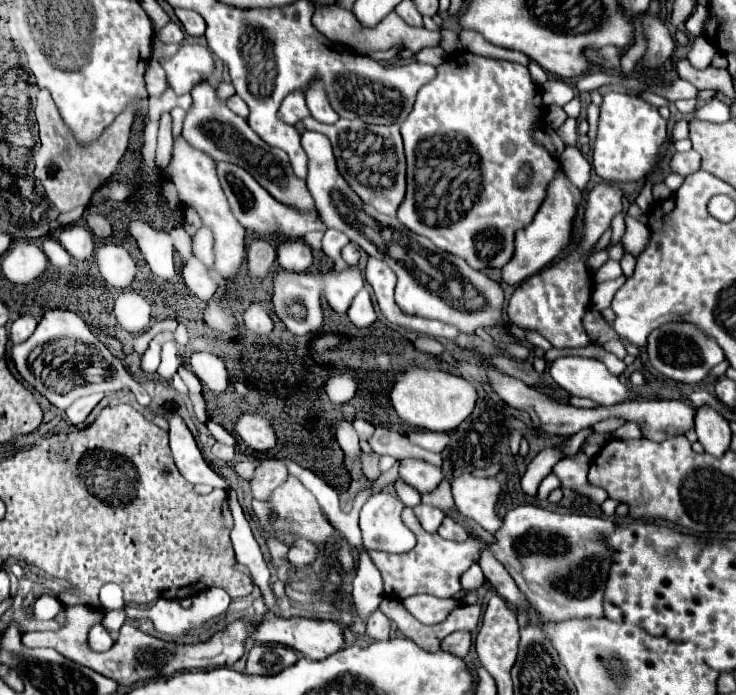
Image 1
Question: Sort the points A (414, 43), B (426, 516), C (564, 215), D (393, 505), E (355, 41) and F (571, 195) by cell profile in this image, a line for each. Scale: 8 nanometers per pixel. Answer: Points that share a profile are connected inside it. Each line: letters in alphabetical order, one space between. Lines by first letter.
A E
B
C F
D

